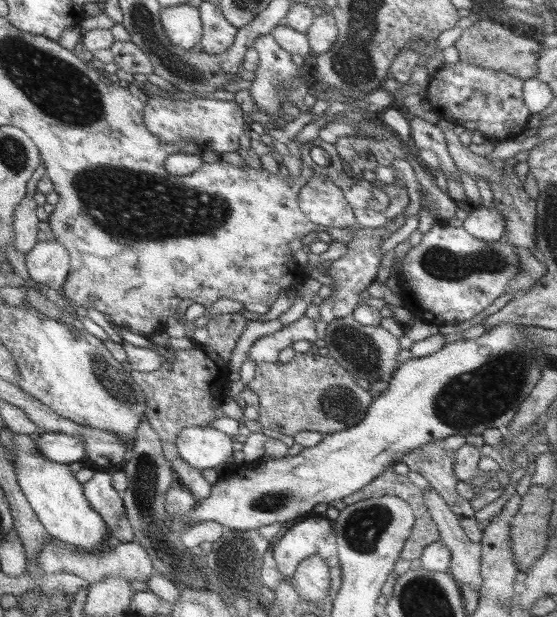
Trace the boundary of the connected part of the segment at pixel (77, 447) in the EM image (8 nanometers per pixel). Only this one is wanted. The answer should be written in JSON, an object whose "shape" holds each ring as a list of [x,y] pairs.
{"shape":[[[41,432],[35,438],[35,446],[43,458],[55,464],[67,464],[71,466],[73,462],[79,462],[85,458],[85,442],[81,436],[73,434],[45,434]]]}

